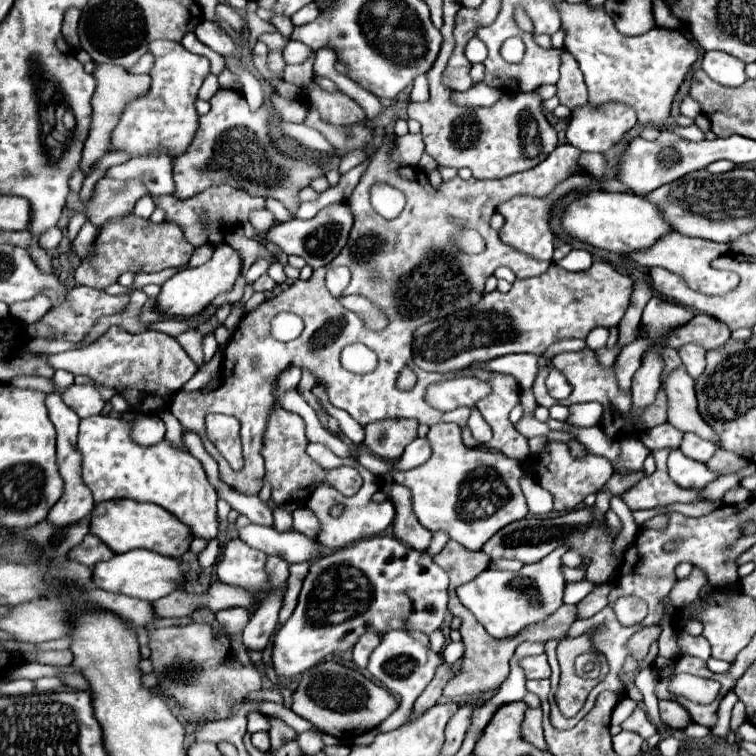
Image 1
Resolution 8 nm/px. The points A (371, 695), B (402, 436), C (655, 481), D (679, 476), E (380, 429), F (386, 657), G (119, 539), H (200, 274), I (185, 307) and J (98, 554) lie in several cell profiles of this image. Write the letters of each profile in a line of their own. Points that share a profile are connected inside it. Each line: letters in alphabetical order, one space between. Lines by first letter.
A
B E
C
D
F
G
H I
J

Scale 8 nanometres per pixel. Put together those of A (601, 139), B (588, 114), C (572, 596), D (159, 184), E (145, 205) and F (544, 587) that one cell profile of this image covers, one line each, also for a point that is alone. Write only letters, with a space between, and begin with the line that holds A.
A B
C
D
E
F

